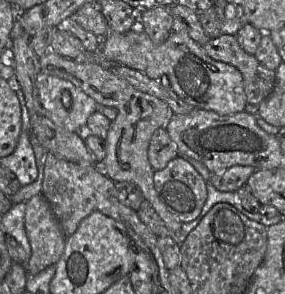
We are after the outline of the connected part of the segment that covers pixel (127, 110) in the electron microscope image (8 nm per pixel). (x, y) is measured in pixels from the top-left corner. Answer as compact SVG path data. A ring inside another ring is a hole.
M49 50L45 55L39 58L39 65L41 72L72 82L74 85L81 88L87 95L92 97L98 105L117 108L118 114L112 121L105 138L106 157L100 162L102 163L102 168L98 169L114 182L127 181L137 185L140 188L144 199L150 203L164 222L168 230L168 235L177 243L179 230L183 223L177 221L175 217L167 211L159 199L154 187L154 170L148 159L148 147L152 134L156 129L160 127L164 128L170 117L173 115L168 104L153 95L137 90L125 79L116 76L109 68L104 68L98 63L76 62L73 59L62 57L52 50Z

